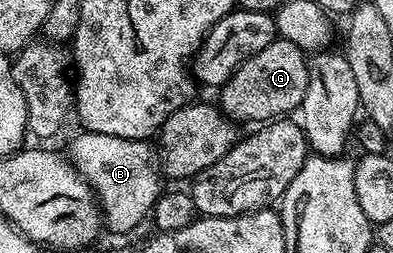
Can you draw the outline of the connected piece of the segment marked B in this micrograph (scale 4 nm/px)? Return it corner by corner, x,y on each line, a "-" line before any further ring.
85,130
79,133
70,144
68,156
97,196
105,227
114,232
132,231
145,216
147,219
153,213
154,204
164,191
155,149
145,140
112,138
112,134

